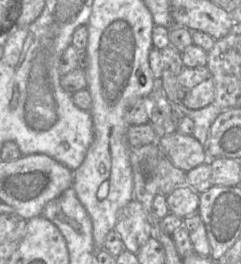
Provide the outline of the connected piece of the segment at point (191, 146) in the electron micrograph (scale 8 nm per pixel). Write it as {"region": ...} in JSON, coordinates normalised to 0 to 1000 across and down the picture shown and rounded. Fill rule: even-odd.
{"region":[[[739,496],[656,527],[672,583],[768,652],[867,606],[842,549],[793,508],[755,508]]]}

